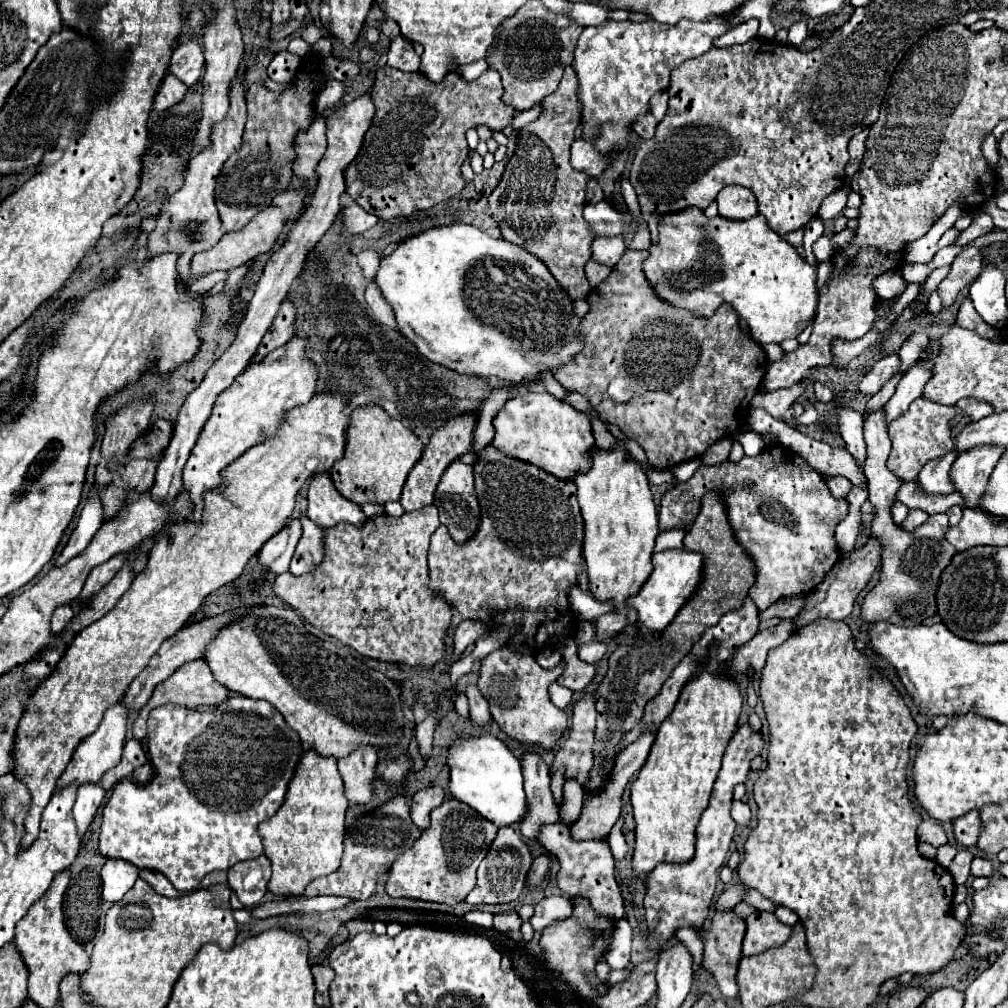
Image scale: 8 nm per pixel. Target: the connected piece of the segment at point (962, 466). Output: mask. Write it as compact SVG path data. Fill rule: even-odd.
M974 446L960 454L960 458L952 466L952 482L956 492L960 492L966 500L968 508L978 506L978 498L984 492L1000 454L1004 454L1004 446Z

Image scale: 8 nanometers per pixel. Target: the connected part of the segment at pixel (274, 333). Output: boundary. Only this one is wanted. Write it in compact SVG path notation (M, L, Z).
M284 300L276 318L274 318L274 322L272 322L272 326L268 328L268 334L264 336L264 342L256 350L254 360L262 358L270 350L276 350L278 346L284 346L284 342L288 342L294 336L294 332L292 332L294 318L296 318L296 306L290 300Z

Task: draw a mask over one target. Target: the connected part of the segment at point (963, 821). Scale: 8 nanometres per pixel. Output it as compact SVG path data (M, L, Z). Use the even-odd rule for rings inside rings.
M978 810L972 814L964 814L964 818L958 818L954 822L954 838L958 844L970 848L976 844L976 834L980 830L980 820L978 820Z

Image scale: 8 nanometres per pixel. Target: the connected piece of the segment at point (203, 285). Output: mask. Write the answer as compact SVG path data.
M216 271L209 273L206 276L195 280L193 282L194 284L191 284L188 290L190 290L190 294L198 296L198 294L203 294L204 292L210 290L216 283L225 281L226 277L226 271Z

